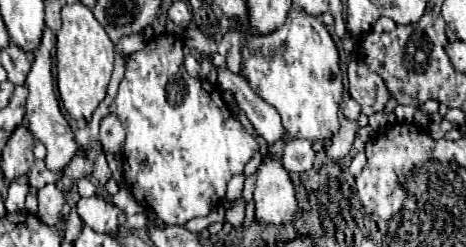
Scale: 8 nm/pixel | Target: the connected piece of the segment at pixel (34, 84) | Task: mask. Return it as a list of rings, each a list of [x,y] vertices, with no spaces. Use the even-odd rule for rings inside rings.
[[[51,29],[43,31],[43,39],[39,49],[35,51],[35,61],[31,65],[31,71],[27,75],[27,89],[29,89],[29,97],[27,97],[27,129],[33,133],[35,139],[39,139],[45,147],[47,147],[47,157],[45,157],[45,165],[49,171],[61,171],[75,155],[77,155],[77,141],[73,139],[73,129],[67,123],[67,119],[63,117],[61,109],[59,109],[59,101],[55,95],[55,87],[53,87],[53,75],[51,75],[51,49],[55,45],[55,33]]]

